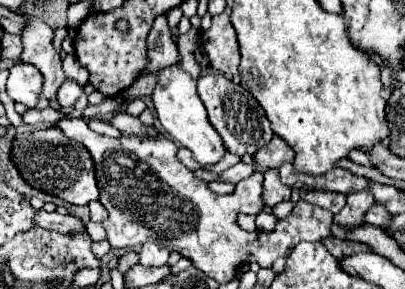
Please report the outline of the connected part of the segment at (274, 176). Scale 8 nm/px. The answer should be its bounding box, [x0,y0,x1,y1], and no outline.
[263,169,291,207]

